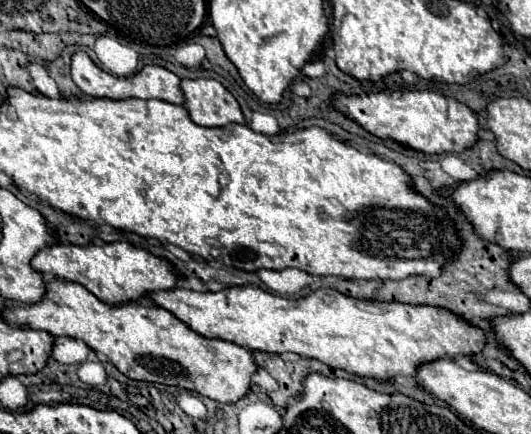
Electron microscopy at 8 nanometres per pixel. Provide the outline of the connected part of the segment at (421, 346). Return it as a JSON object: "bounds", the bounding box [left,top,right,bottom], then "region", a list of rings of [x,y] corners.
{"bounds":[148,285,486,381],"region":[[[254,285],[226,287],[222,291],[192,291],[184,287],[174,287],[168,291],[148,293],[154,305],[170,311],[174,317],[184,321],[190,329],[208,339],[224,339],[232,341],[246,349],[270,351],[270,353],[298,353],[312,359],[318,359],[330,367],[338,367],[356,375],[366,375],[374,379],[388,381],[394,375],[414,375],[414,367],[422,363],[422,359],[442,359],[442,357],[458,357],[482,351],[486,341],[484,333],[478,327],[468,325],[458,315],[450,315],[450,311],[442,311],[438,307],[414,307],[404,303],[378,303],[366,299],[346,297],[334,289],[316,289],[306,297],[292,299],[274,295]]]}

